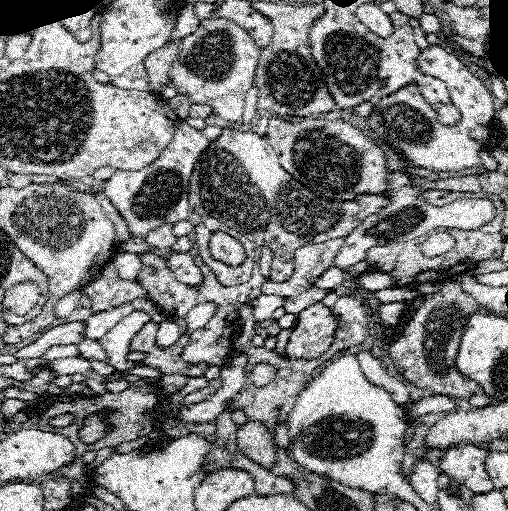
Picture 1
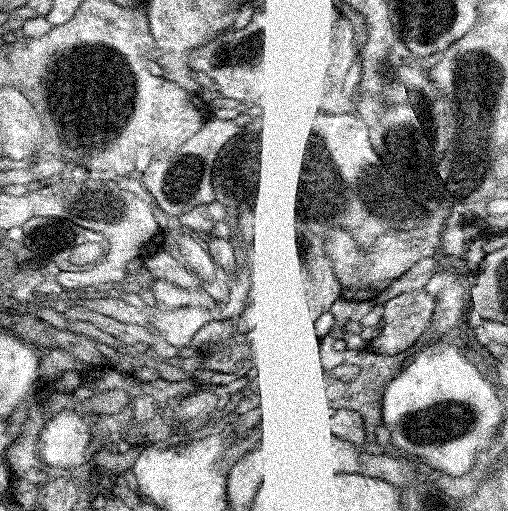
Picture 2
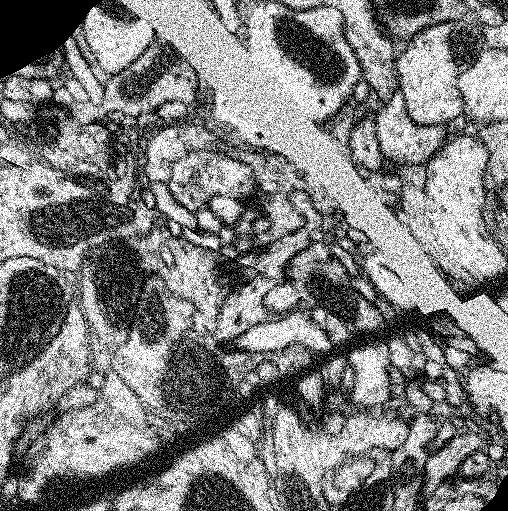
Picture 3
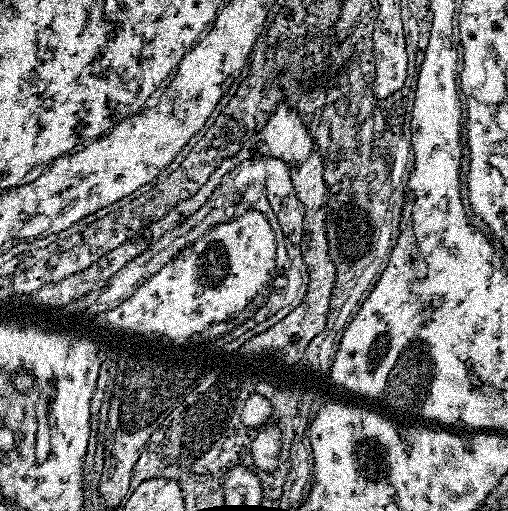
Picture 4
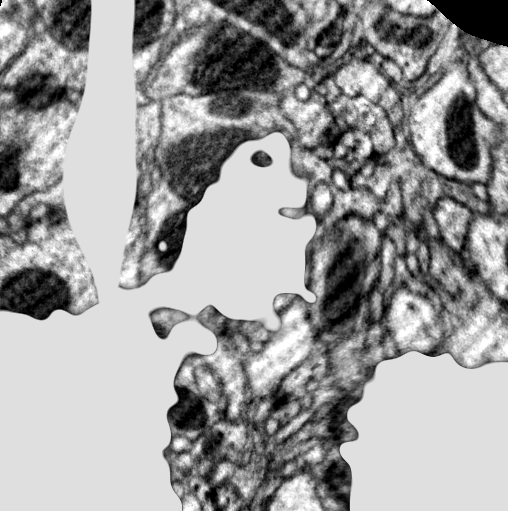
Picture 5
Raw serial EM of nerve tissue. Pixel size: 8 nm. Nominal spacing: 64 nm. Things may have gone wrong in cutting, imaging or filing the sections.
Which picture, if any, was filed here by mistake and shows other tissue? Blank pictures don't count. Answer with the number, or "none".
4

